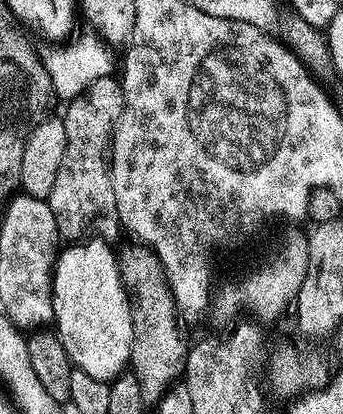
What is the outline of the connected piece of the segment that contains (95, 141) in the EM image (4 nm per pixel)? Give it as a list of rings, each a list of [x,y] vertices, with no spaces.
[[[116,76],[95,79],[78,97],[72,98],[63,112],[67,147],[63,151],[63,164],[48,203],[55,215],[58,238],[75,243],[80,239],[96,239],[117,243],[123,237],[119,207],[111,183],[109,162],[113,151],[113,133],[123,115],[125,100],[121,82]]]

